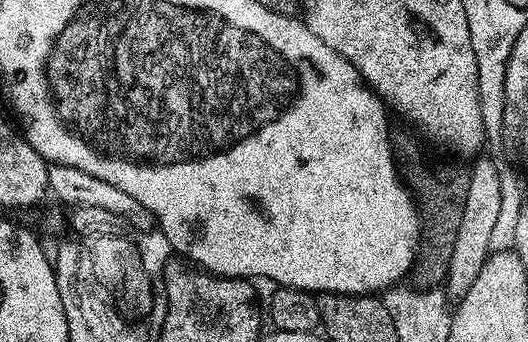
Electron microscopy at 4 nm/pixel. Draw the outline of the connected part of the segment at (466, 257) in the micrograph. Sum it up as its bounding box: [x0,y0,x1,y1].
[447,157,502,296]

